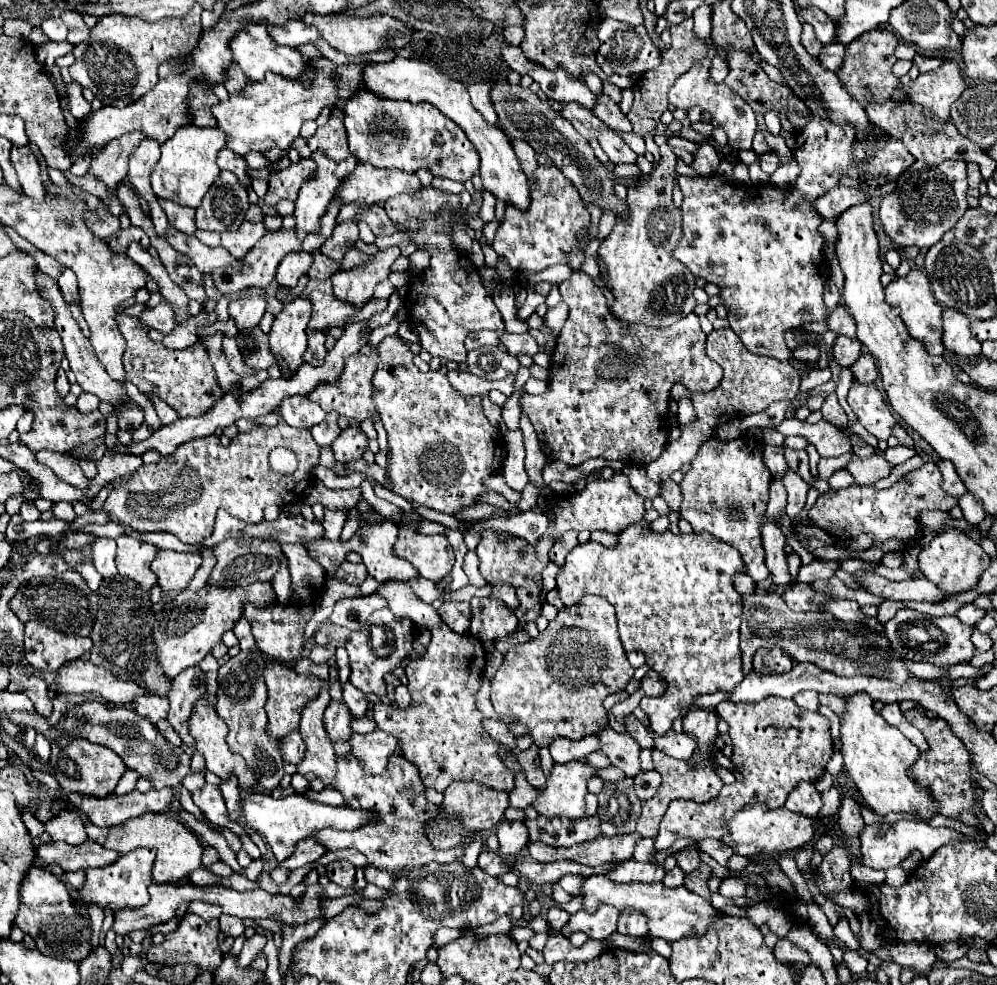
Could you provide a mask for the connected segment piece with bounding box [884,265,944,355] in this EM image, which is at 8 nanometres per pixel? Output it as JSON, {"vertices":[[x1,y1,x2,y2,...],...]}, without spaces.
{"vertices":[[914,265,906,277,896,277,894,281,888,283,888,287,884,291,886,291,886,303,900,309,900,319,904,321,908,333,916,341,920,341,930,355,942,355,944,353,944,347,942,347,942,319,940,319,942,305,934,299,932,291,930,291,928,275,920,267]]}

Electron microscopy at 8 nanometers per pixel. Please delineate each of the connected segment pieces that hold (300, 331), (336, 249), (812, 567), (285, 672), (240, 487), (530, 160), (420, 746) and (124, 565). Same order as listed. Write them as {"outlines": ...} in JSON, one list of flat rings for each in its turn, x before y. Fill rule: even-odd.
{"outlines":[[[294,299,292,303,284,303,282,311,274,317,274,323,272,323,270,349,274,355,280,355,286,361,292,373,304,363,302,355,306,351,306,327,310,321,310,311,312,311,312,303,308,299]],[[342,221,342,223,336,225,332,237,324,241,324,245,320,247,320,251,322,251,326,257,330,257,330,259,340,261,342,255,344,255,350,247,354,247,356,241,358,241,358,227,356,227,356,223,354,223,354,221]],[[812,561,808,565,800,565,798,571,798,583,814,583,818,579,830,579,834,575,834,571,838,569,836,561]],[[270,661,266,671,264,671,264,679,266,679,266,687,268,687,268,701,266,701,266,715,268,715,268,733,276,739,286,737,292,731,298,731,298,723,300,723,300,711,302,707,318,695,320,691,320,679,316,677,306,677,306,675,298,675,292,671,290,665,284,663,274,663]],[[282,419,278,421,276,427,260,425,248,433,238,433,238,437,234,437,228,447,224,447,216,435,210,435,204,439,192,439,190,443,184,443,182,447,178,447,174,455,166,455,152,465,142,465,128,479,122,479,120,483,116,483,108,499,104,501,102,511,116,517,118,523,128,525,136,531,168,531,176,535,182,543,198,545,212,535,218,509,226,509,232,517,254,525,264,519,266,505,280,507,292,501,294,497,300,497,310,483,312,469,318,465,318,455,320,455,320,447,318,443,314,443,310,431,298,431,286,425],[274,447,286,447,298,457,298,467,294,473,280,475,270,467,268,453]],[[514,139,514,141,512,141,512,147,514,147,514,151,516,151,516,157,518,157,518,161,520,161,520,165,522,165,526,177,528,177,530,181,534,181,534,171,536,171,536,167,538,167,534,149,532,149,528,143,520,141,520,139]],[[386,581,376,589,376,593,388,601,388,607,396,616,407,617,413,624,424,625,431,633,431,641,426,655,416,661,410,661,406,665,408,691,412,695,412,703,416,703,416,705,410,705,406,709,396,709,396,707,378,705,378,703,372,705,372,715,374,715,378,729,386,731,388,735,398,737,398,741,402,743,400,745,402,755,418,767,424,785,436,789,438,793,444,793,446,787,454,781,474,781,474,783,482,783,496,791,512,791,514,775,504,767,500,755,496,753,498,743,482,729,482,723,480,723,482,713,476,709,476,691,480,687,482,669,486,665,482,643,476,637,470,637,470,635,466,637,466,635,458,635,458,633,450,631,450,627,446,627,442,623,436,609,428,603,424,603,418,595,414,595,408,583]],[[122,535,116,541,118,541,118,551,116,551,118,573,138,581,146,591,150,591,152,585,156,583,156,575,150,569,150,563,154,561,160,549,130,535]]]}

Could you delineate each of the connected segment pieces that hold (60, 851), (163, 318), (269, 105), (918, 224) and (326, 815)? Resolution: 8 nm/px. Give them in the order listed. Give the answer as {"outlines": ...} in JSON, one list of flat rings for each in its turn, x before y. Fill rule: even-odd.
{"outlines":[[[86,839,82,845,68,845,64,841,44,843,36,849,36,855,40,859,40,865,48,867,50,863,56,863,64,871,106,867,108,863,114,863,120,857,118,851,110,851,92,839]],[[158,303,156,307,148,307,138,315,138,319,142,319,142,323,146,323,146,327,152,327,152,329,158,329,162,331,164,335,170,333,176,323,174,323,174,313,170,309,168,303]],[[316,57,312,59,312,67,316,71,316,77,310,87,304,87,300,81,266,73,266,79,262,83,248,83,242,95,230,95,228,101,220,101,216,107,212,107,212,113,218,119,218,127,228,137,228,147,236,155,246,155,250,151,266,151,270,147,288,149,298,137,304,121,316,119,324,107,334,105,336,99,348,99,358,89,364,65,334,65,326,57],[334,73,338,75,338,81,332,81]],[[950,159,938,165,930,165,926,161,916,161,908,167,896,181,896,191,886,195,880,205,880,221,884,231,892,237,892,241,900,247,916,245,916,247,932,247,942,239,946,231,954,227,954,223,966,213,966,161]],[[248,793,242,799,242,815,244,815,246,825,252,827,256,833,260,833,268,841,268,845,272,847,272,853,278,861,286,859,294,851,296,841,310,837,312,831,316,831,316,829,334,827,340,831,354,831,374,819,374,815,370,811,358,811,358,809,350,809,350,807,330,807,330,805,308,801,302,795,274,799,272,795,262,795,262,793]]]}

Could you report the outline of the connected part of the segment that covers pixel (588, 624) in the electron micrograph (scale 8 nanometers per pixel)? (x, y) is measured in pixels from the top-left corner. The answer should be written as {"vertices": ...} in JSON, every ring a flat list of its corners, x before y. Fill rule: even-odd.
{"vertices":[[584,597,584,603,578,609,560,609,556,619,532,641,512,647,498,667,492,683,492,705,500,715,514,715,520,723,530,729,534,745,550,745,554,737,582,739,594,735,608,725,608,715,602,705,604,697,618,693,632,679,634,669,626,659,622,643,618,639,616,613,610,603,600,597],[560,677,574,677,576,685,560,681]]}

